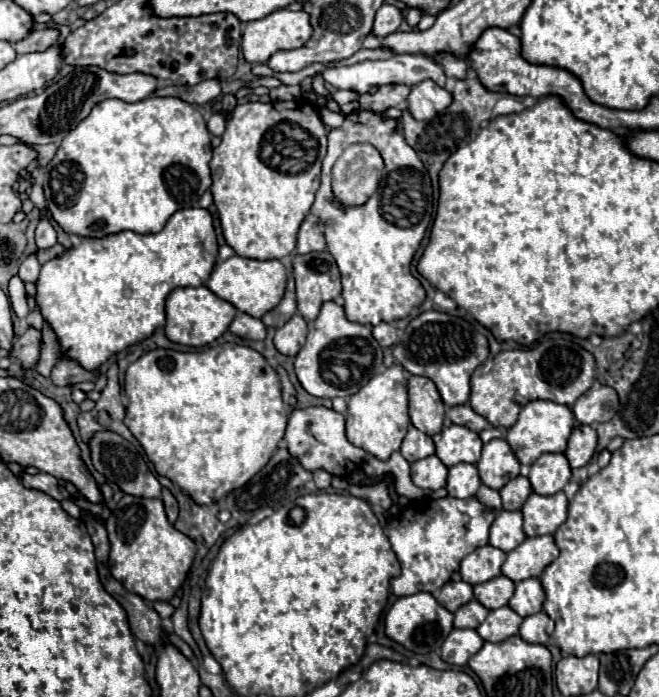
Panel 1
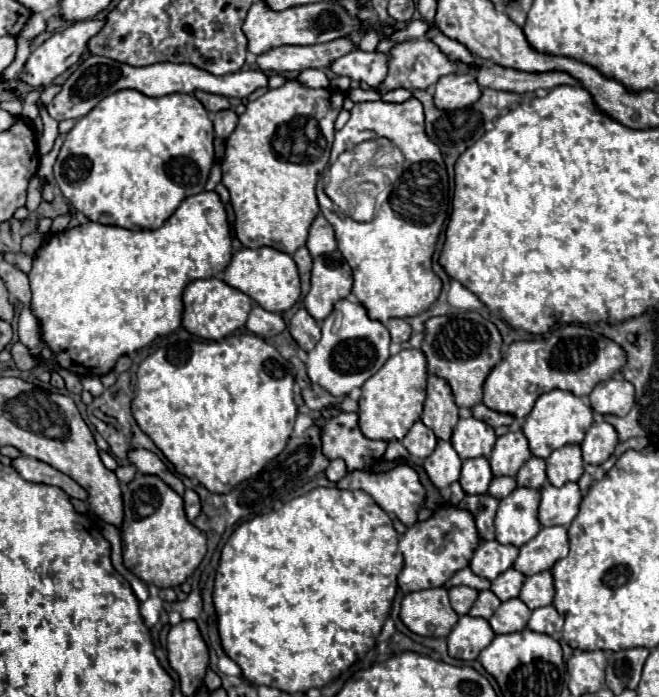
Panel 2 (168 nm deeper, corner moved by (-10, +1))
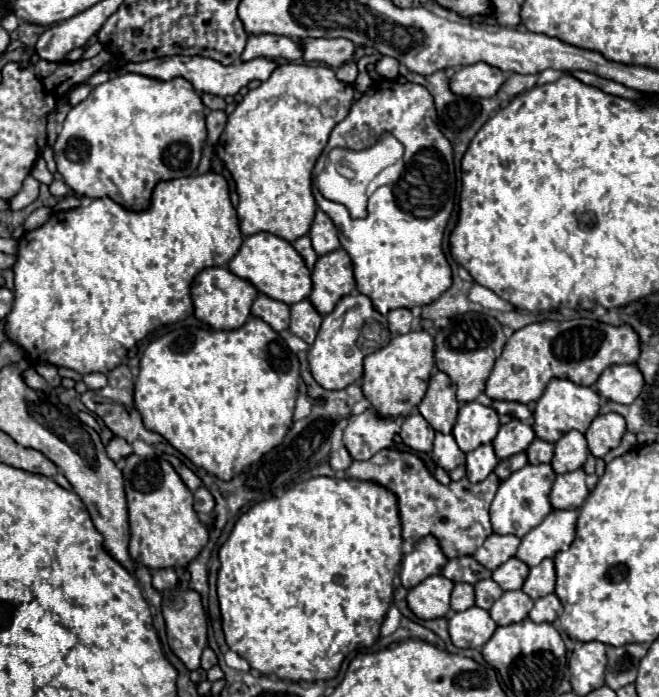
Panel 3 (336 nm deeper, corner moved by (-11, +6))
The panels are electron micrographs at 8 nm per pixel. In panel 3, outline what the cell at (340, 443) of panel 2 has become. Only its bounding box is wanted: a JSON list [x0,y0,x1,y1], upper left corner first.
[342,410,400,460]

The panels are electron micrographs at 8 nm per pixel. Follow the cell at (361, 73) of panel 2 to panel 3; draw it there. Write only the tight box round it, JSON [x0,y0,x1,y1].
[300,38,354,68]

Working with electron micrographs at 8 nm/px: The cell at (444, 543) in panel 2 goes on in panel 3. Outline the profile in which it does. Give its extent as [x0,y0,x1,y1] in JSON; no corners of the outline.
[400,536,448,588]

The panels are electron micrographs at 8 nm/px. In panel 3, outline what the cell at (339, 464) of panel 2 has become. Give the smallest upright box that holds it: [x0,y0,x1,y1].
[330,446,352,472]

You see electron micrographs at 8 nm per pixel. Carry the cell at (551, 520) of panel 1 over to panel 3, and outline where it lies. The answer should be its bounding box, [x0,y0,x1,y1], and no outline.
[550,470,588,510]

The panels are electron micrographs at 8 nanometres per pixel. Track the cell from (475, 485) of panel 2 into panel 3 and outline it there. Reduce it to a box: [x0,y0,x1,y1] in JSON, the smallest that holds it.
[466,444,498,484]

